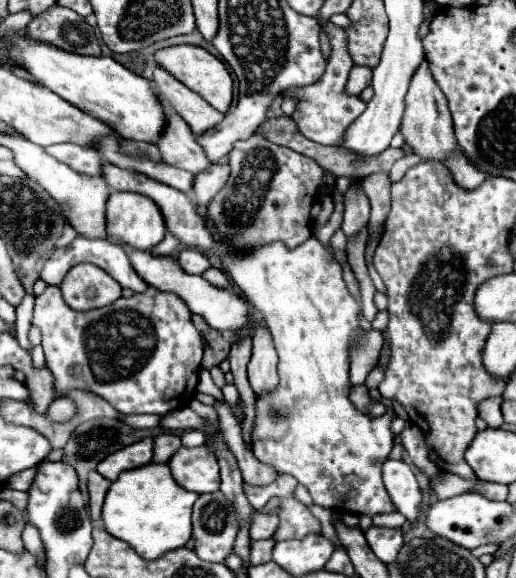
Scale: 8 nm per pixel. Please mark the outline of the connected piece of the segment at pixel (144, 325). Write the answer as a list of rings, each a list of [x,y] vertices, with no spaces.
[[[49,285],[39,297],[35,297],[35,313],[33,313],[33,325],[37,325],[43,333],[43,351],[45,351],[45,367],[51,371],[53,375],[53,387],[55,391],[61,393],[69,393],[71,389],[79,389],[79,391],[87,391],[87,393],[95,393],[99,397],[103,397],[105,401],[109,401],[119,413],[123,415],[131,415],[131,413],[155,413],[155,415],[165,415],[173,409],[181,409],[187,407],[189,401],[195,395],[195,387],[199,383],[199,367],[201,367],[201,357],[203,357],[203,341],[201,335],[197,333],[195,325],[191,323],[191,313],[189,307],[181,301],[181,297],[173,297],[173,293],[159,293],[159,289],[147,287],[145,293],[135,293],[131,297],[119,297],[115,303],[107,305],[107,307],[99,307],[99,309],[89,309],[89,311],[73,311],[61,297],[61,291],[57,285]]]

